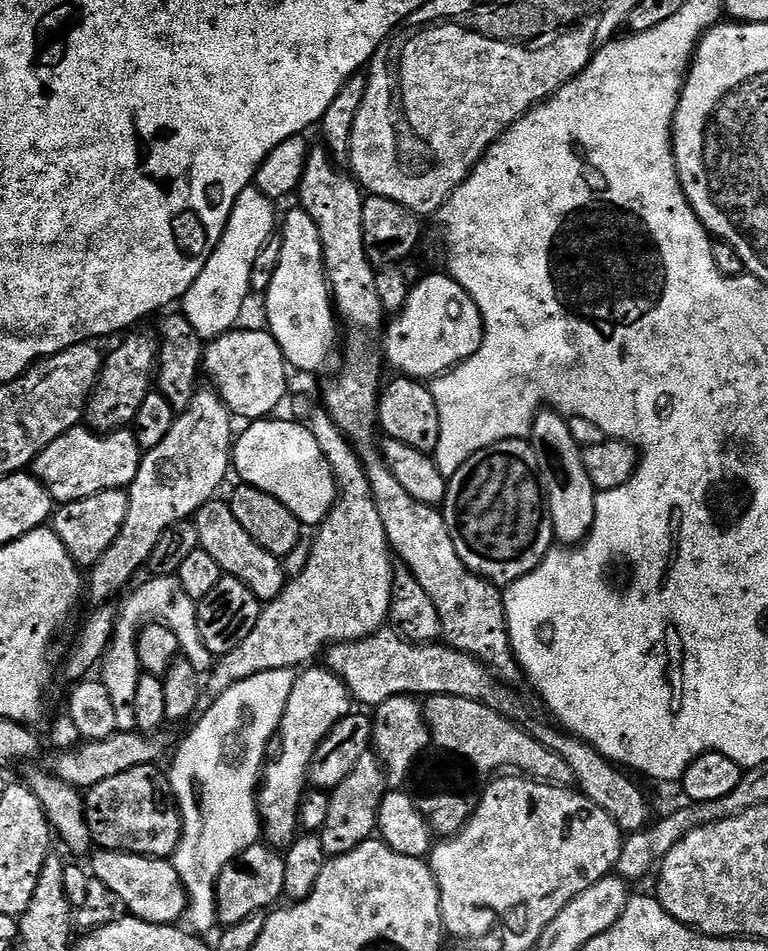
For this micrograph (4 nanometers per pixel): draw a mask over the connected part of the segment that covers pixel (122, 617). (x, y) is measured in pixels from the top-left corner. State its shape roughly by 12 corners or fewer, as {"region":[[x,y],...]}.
{"region":[[179,575],[152,576],[119,609],[102,661],[139,665],[136,639],[165,624],[196,671],[213,667],[197,601]]}

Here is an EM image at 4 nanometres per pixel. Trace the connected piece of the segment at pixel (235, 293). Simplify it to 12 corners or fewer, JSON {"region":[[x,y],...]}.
{"region":[[259,188],[238,194],[229,233],[184,295],[206,342],[233,331],[258,250],[278,228]]}

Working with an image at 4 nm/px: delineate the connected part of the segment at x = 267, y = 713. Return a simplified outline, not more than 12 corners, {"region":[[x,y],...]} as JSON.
{"region":[[266,670],[199,713],[166,775],[170,859],[193,933],[261,839],[258,799],[297,673]]}

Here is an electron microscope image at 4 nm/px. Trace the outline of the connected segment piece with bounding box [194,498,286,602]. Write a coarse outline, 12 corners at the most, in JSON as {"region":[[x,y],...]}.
{"region":[[231,503],[196,511],[200,547],[262,602],[286,583],[281,557],[238,526]]}

